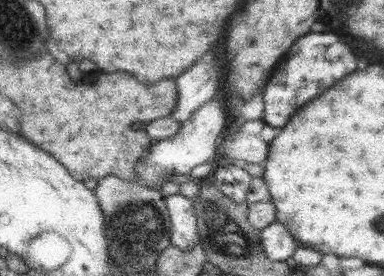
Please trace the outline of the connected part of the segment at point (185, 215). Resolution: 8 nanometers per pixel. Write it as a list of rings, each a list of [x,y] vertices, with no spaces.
[[[179,193],[167,196],[165,204],[170,217],[171,232],[169,238],[171,245],[184,251],[192,249],[201,238],[197,229],[193,201]]]

